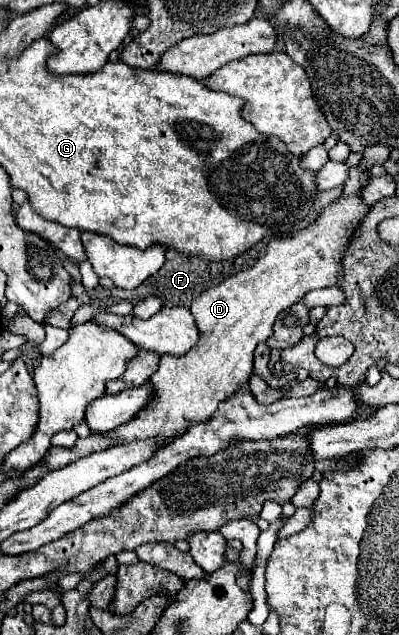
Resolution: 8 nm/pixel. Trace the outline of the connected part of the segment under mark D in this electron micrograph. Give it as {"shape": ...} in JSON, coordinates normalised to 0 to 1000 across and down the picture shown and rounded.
{"shape":[[[890,306],[880,312],[850,312],[845,318],[820,324],[810,331],[810,337],[764,362],[749,362],[744,369],[734,369],[724,375],[679,378],[669,384],[664,400],[639,413],[634,422],[569,438],[549,450],[524,454],[494,472],[484,472],[479,494],[504,523],[499,542],[459,561],[434,561],[434,557],[404,561],[388,589],[368,598],[368,605],[383,614],[378,633],[353,649],[343,649],[343,655],[333,655],[318,668],[283,674],[268,683],[268,690],[278,690],[283,699],[323,699],[323,696],[368,693],[383,687],[398,687],[404,696],[419,696],[424,690],[444,690],[444,687],[464,683],[479,671],[529,661],[544,639],[554,633],[564,633],[569,627],[579,627],[579,620],[589,620],[599,611],[609,611],[619,605],[619,598],[634,592],[634,570],[639,570],[634,551],[644,548],[649,539],[664,539],[684,526],[684,507],[689,507],[694,494],[704,488],[734,482],[739,476],[749,476],[749,469],[764,460],[845,447],[845,431],[855,428],[860,394],[880,381],[890,359],[915,343],[920,334],[925,334],[925,324],[915,324],[905,318],[900,306]]]}

